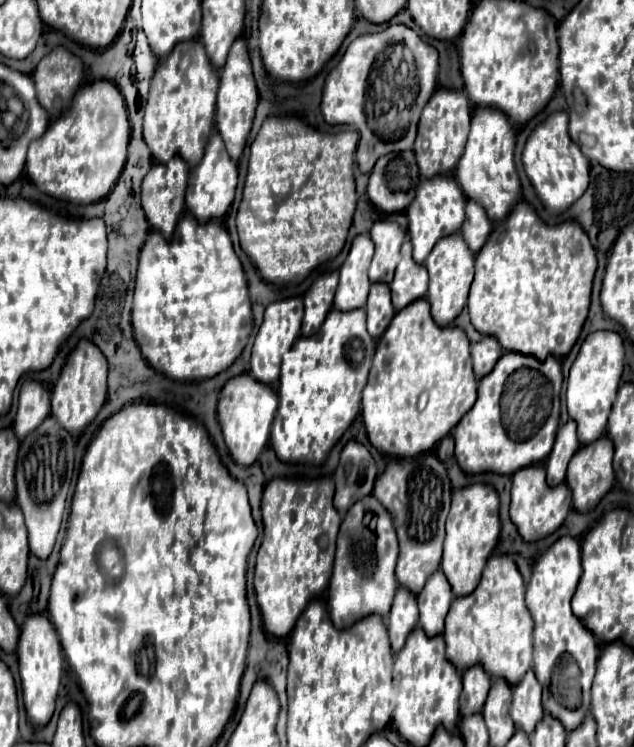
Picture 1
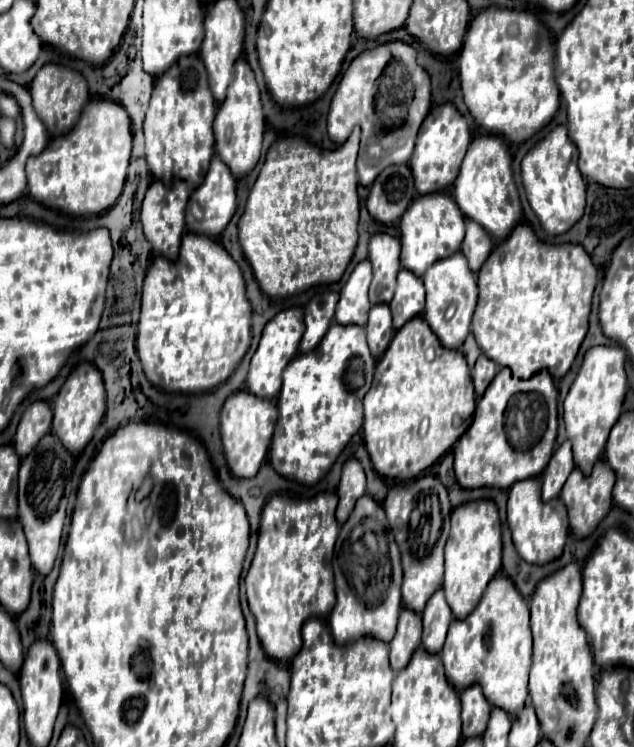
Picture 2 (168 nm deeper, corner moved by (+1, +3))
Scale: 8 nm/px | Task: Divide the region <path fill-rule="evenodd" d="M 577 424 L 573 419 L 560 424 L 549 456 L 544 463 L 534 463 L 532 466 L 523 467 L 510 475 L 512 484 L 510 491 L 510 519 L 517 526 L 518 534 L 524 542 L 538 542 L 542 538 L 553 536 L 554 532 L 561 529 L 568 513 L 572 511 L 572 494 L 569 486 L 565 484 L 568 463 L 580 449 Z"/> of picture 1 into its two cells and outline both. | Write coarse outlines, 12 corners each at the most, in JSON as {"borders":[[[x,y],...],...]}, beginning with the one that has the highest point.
{"borders":[[[573,419],[558,427],[543,463],[551,487],[565,482],[568,463],[582,446]],[[543,463],[510,477],[510,519],[533,544],[561,529],[569,486]]]}

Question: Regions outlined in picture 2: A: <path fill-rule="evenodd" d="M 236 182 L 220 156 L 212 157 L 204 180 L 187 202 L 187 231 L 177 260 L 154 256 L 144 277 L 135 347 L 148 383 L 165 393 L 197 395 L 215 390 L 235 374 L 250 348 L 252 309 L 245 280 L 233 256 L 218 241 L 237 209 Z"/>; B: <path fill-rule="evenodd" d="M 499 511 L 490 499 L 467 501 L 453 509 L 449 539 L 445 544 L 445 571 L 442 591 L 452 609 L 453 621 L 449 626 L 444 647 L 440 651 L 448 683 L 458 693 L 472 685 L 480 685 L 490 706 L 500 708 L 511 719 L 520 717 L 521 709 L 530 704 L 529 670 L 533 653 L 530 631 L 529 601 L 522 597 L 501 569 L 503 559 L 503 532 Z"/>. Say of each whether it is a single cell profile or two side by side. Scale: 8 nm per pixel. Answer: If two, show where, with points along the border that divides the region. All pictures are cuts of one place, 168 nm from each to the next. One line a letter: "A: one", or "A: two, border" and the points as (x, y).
A: two, border (187, 231), (208, 235), (217, 240)
B: two, border (501, 571), (487, 584), (481, 598), (472, 610), (462, 619), (453, 619)

